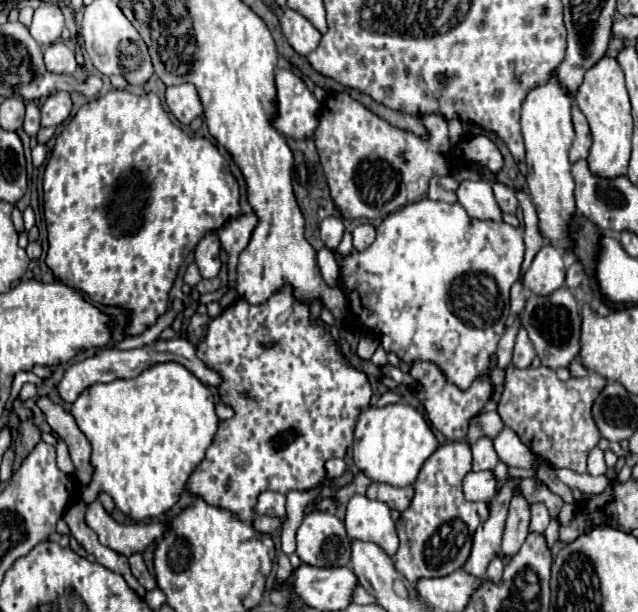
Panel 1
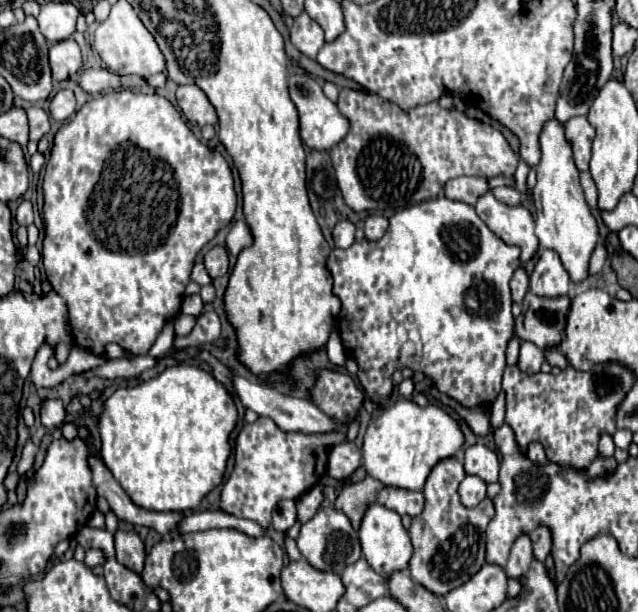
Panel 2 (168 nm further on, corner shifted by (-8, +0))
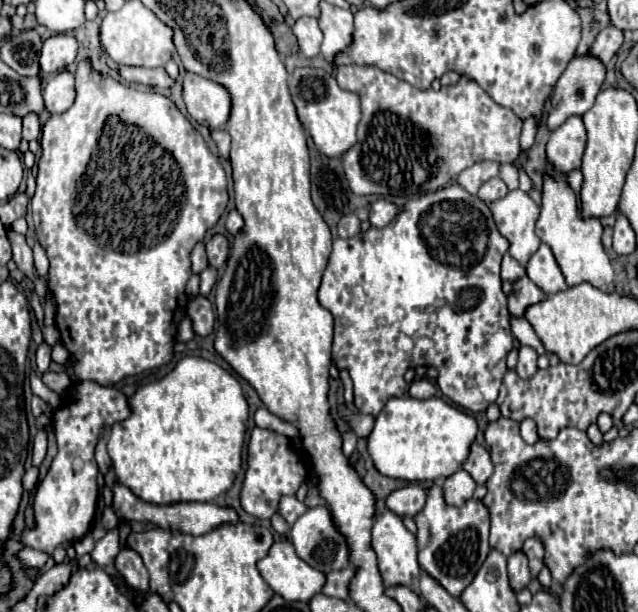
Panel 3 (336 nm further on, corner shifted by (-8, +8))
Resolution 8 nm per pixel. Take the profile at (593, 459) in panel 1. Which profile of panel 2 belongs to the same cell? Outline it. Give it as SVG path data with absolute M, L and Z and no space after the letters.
M610 435L600 437L600 447L598 447L600 457L614 457L614 449L616 449L616 445L614 445L614 441L612 441Z

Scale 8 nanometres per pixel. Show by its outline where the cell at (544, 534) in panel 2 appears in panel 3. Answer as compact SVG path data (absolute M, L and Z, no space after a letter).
M528 539L522 545L522 553L528 557L532 577L536 577L540 573L540 569L544 567L544 563L542 563L542 559L544 559L544 547L542 547L540 539Z

